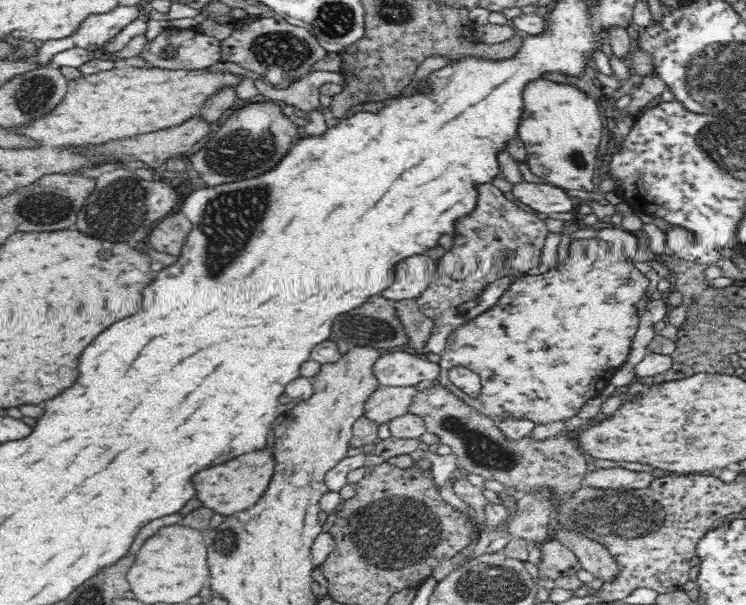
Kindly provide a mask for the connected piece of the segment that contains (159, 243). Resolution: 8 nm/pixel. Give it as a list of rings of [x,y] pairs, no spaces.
[[[181,213],[172,214],[159,222],[150,236],[152,248],[178,256],[191,231],[191,222]]]

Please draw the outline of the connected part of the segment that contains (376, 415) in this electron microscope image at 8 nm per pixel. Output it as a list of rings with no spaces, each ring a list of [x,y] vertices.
[[[379,385],[366,402],[365,414],[378,421],[378,424],[390,422],[393,418],[410,412],[410,404],[413,403],[417,392],[416,385]]]

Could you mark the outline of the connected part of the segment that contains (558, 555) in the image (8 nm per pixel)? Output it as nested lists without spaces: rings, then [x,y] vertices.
[[[555,539],[547,541],[540,546],[542,552],[542,564],[539,576],[542,579],[555,579],[560,575],[576,575],[582,568],[578,555],[565,544]]]

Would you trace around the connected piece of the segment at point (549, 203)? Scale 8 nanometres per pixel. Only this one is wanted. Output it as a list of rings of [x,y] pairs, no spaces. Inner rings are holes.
[[[523,182],[514,185],[512,193],[522,205],[529,206],[538,213],[566,214],[578,207],[566,190],[552,184]]]

